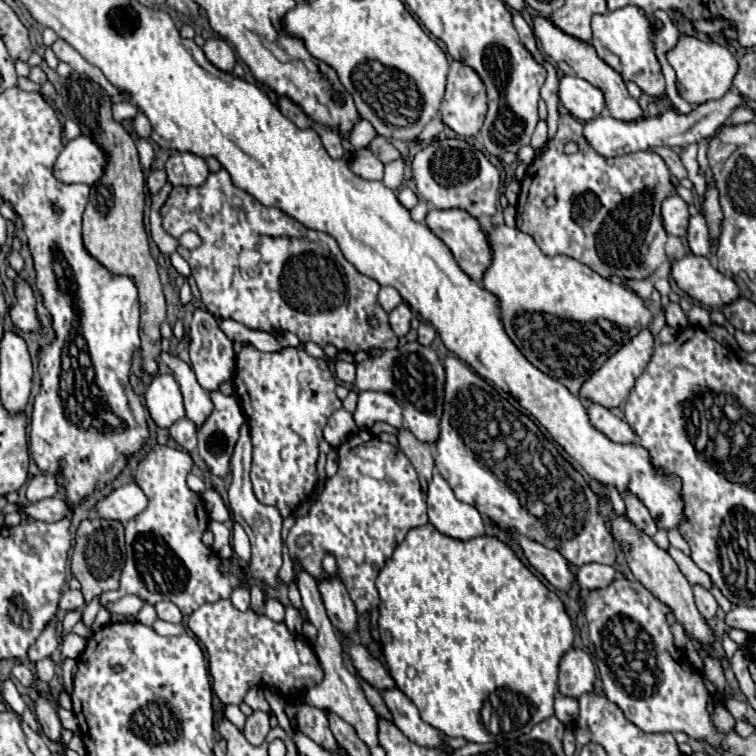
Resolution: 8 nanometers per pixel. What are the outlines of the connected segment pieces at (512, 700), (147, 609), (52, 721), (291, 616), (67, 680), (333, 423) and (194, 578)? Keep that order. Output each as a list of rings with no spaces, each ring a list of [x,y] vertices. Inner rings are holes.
[[[432,524],[412,528],[406,534],[406,538],[394,548],[394,554],[386,560],[384,568],[380,570],[380,574],[376,578],[376,588],[380,592],[378,630],[380,630],[382,652],[386,656],[392,678],[396,680],[398,688],[416,704],[424,722],[442,730],[450,738],[462,736],[468,742],[484,744],[484,742],[502,742],[502,740],[518,738],[518,736],[530,732],[530,728],[534,724],[538,724],[554,714],[558,664],[560,664],[560,658],[564,656],[564,652],[568,652],[572,648],[574,628],[572,628],[570,616],[568,616],[560,596],[556,592],[548,590],[540,582],[540,578],[516,556],[516,552],[506,542],[502,542],[496,536],[476,536],[470,540],[456,540],[456,538],[450,538],[450,536],[438,532]]]
[[[146,604],[142,610],[140,610],[140,614],[136,616],[136,620],[138,622],[142,622],[142,624],[146,624],[146,626],[152,626],[154,622],[156,622],[156,610],[154,610],[154,606],[150,606],[150,604]]]
[[[36,696],[34,698],[34,706],[36,706],[36,718],[42,726],[42,732],[50,738],[50,740],[60,740],[62,734],[62,724],[60,718],[56,714],[56,710],[52,708],[52,704],[48,702],[46,696]]]
[[[286,606],[286,626],[290,628],[290,632],[300,634],[302,624],[304,624],[304,622],[302,622],[302,618],[300,618],[298,610],[296,610],[294,606]]]
[[[67,659],[62,664],[62,677],[64,690],[70,694],[72,690],[72,678],[74,678],[74,672],[77,672],[77,661]]]
[[[340,408],[330,416],[330,420],[324,428],[324,438],[332,448],[338,448],[340,444],[344,444],[356,432],[358,432],[358,428],[356,428],[354,420],[350,420],[350,412]]]
[[[170,446],[152,448],[138,464],[136,484],[144,490],[150,504],[126,524],[128,560],[122,570],[120,588],[100,594],[102,606],[116,602],[126,594],[136,594],[150,604],[170,600],[184,616],[190,616],[206,602],[230,598],[230,594],[242,586],[250,588],[250,582],[246,580],[236,556],[224,560],[202,542],[202,532],[208,528],[210,518],[202,498],[186,484],[186,476],[190,474],[192,466],[194,462],[188,452]],[[224,562],[230,564],[228,572],[222,572]]]

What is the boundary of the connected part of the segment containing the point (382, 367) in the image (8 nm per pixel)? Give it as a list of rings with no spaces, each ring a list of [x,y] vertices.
[[[408,342],[394,350],[384,350],[380,356],[368,356],[356,366],[356,388],[362,390],[382,390],[396,398],[402,406],[404,424],[416,434],[418,440],[434,444],[440,434],[440,416],[444,402],[444,366],[438,354],[418,342]]]

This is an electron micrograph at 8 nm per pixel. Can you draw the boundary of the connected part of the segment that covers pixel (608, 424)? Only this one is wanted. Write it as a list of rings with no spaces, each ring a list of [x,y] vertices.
[[[592,404],[588,408],[590,414],[590,422],[594,424],[594,428],[598,428],[602,434],[606,434],[612,442],[620,442],[620,444],[634,444],[638,442],[638,436],[634,434],[634,430],[618,416],[614,416],[608,408],[600,406],[600,404]]]

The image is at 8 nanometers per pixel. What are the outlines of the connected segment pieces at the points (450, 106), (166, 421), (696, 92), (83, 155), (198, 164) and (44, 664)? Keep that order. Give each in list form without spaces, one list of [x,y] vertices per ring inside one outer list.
[[[454,60],[450,64],[450,72],[448,72],[448,82],[446,82],[446,96],[442,100],[440,112],[442,112],[442,120],[446,126],[450,126],[458,136],[466,138],[466,136],[476,136],[484,124],[484,116],[488,110],[488,98],[486,98],[486,88],[480,80],[480,76],[466,66],[464,62]]]
[[[156,374],[146,388],[144,400],[152,420],[160,428],[170,428],[176,420],[186,416],[182,404],[182,392],[172,374]]]
[[[680,34],[676,46],[666,52],[670,66],[676,70],[676,88],[678,94],[690,104],[702,104],[708,100],[722,98],[732,88],[732,78],[738,72],[738,60],[730,54],[728,48],[716,42],[702,42],[694,36]]]
[[[86,136],[66,142],[54,164],[54,176],[64,184],[94,184],[104,170],[106,154]]]
[[[192,152],[170,156],[166,162],[166,172],[172,186],[200,186],[210,174],[206,160]]]
[[[48,658],[48,660],[40,660],[38,664],[34,664],[36,668],[36,676],[44,682],[50,682],[54,678],[54,662]]]

